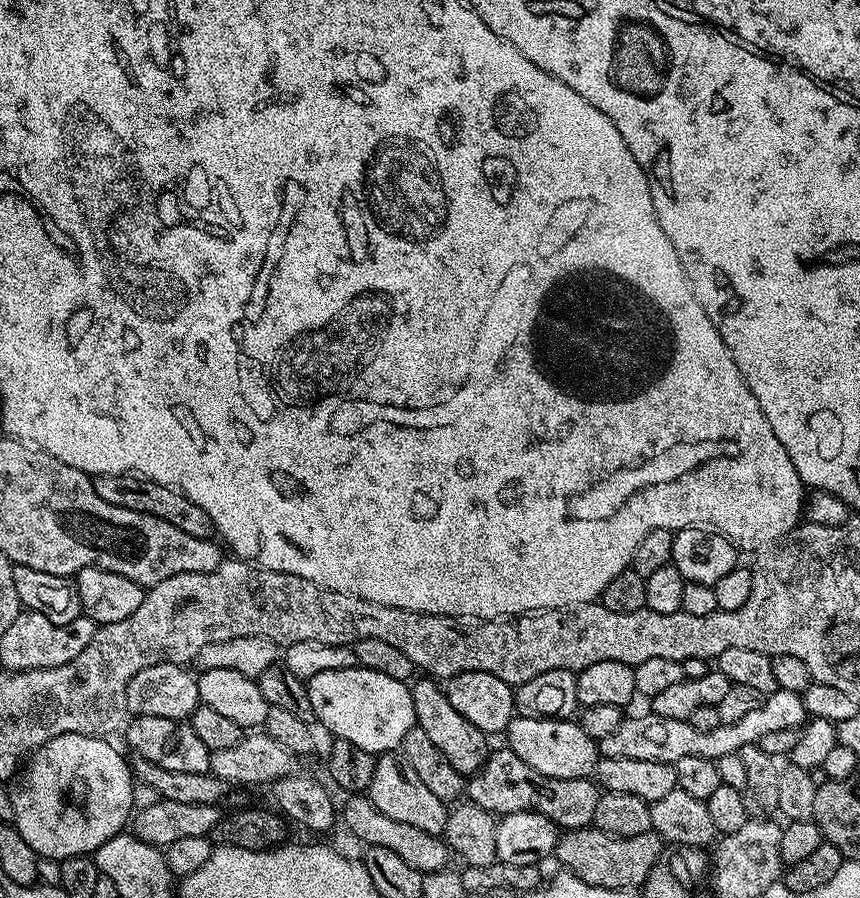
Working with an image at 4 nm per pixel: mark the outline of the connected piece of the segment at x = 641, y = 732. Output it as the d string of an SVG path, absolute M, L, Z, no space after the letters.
M777 688L775 692L765 695L760 701L758 710L750 710L738 722L720 724L714 730L694 730L686 720L662 718L645 714L621 719L614 734L606 734L598 741L598 752L603 758L638 758L638 762L662 762L675 766L678 758L710 758L717 760L726 754L740 753L742 746L759 744L765 734L774 730L799 730L809 719L804 705L803 695L799 692Z

